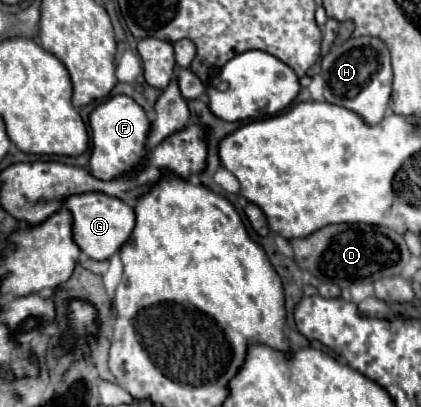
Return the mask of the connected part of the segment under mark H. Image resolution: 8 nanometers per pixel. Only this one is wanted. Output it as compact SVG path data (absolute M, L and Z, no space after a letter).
M351 37L345 43L333 45L321 61L321 77L325 79L325 99L359 113L369 125L377 125L389 105L391 95L391 55L379 37Z

